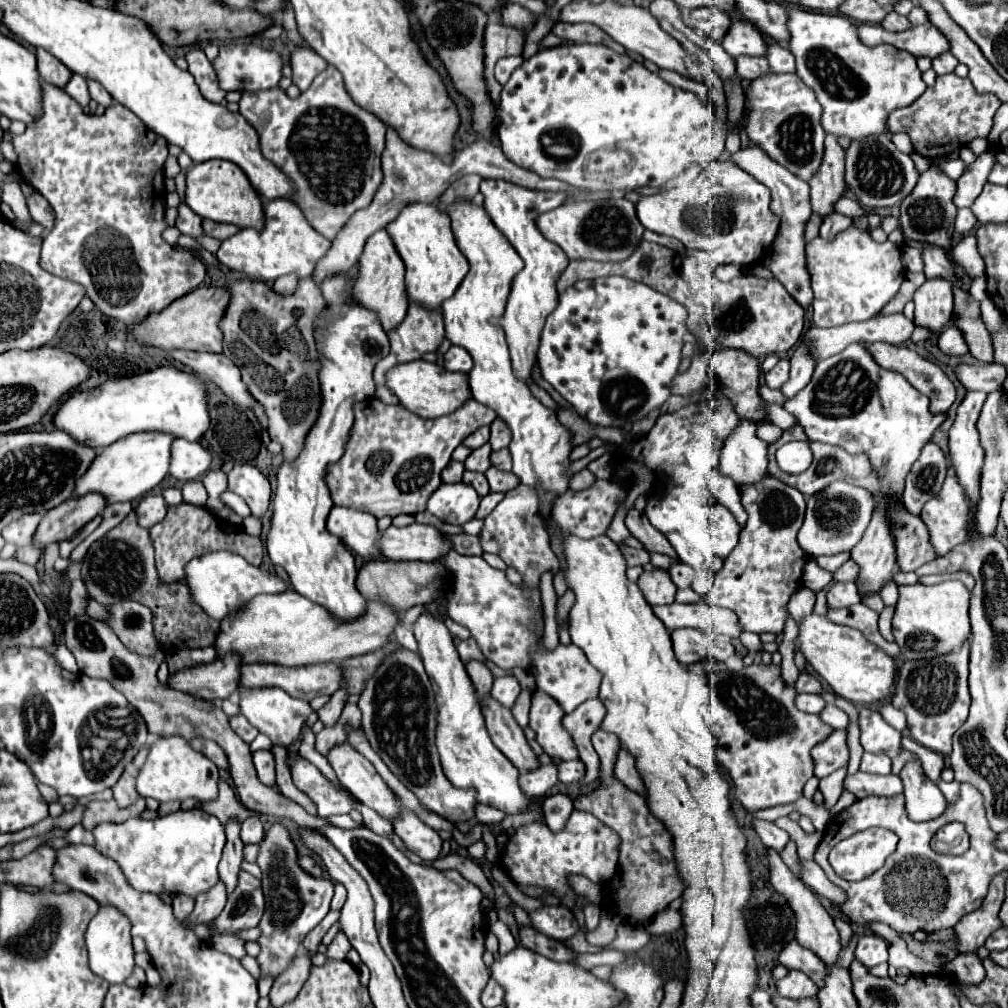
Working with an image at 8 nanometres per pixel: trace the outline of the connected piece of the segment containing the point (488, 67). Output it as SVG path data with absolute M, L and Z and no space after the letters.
M493 19L489 21L487 33L485 33L485 83L487 83L487 91L495 105L501 93L501 85L493 79L493 65L501 57L521 55L523 47L525 47L523 31L509 27L509 25L495 23Z

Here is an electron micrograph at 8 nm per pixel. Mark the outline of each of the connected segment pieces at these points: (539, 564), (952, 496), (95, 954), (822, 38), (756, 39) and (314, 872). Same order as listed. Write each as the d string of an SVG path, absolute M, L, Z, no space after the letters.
M519 485L505 493L505 499L493 509L491 515L485 517L479 539L485 553L495 553L507 563L507 567L517 569L523 577L521 589L527 601L531 601L531 593L539 589L543 573L559 571L559 559L549 545L549 533L539 515L539 497L533 489L527 489L527 485Z
M949 467L947 471L947 477L945 477L945 483L943 483L943 489L925 503L923 511L921 511L921 519L923 523L927 525L929 529L929 537L931 537L931 545L935 549L935 555L943 557L947 555L953 547L965 543L969 539L969 523L971 523L971 517L973 517L973 507L971 507L971 501L967 499L965 495L965 489L963 485L959 483L957 479L957 473L953 467Z
M99 907L99 913L95 915L95 919L91 919L87 931L85 931L85 943L87 943L87 951L89 951L89 969L105 979L109 985L121 985L125 983L135 967L133 961L133 947L131 947L131 935L129 935L129 927L131 923L127 921L127 917L123 913L119 913L117 909L111 907Z
M787 5L787 29L789 29L789 51L797 63L797 75L803 79L807 87L813 89L817 101L823 107L821 125L827 133L835 133L837 137L847 135L849 139L859 139L873 133L885 133L887 113L895 107L911 105L923 91L925 83L921 79L921 71L917 69L917 59L899 51L891 45L865 47L859 37L855 37L855 25L843 15L829 13L811 13L799 7Z
M731 17L731 27L721 39L721 45L731 57L739 57L739 55L761 57L763 49L767 49L767 43L763 41L761 33L753 29L751 23L739 21L737 17Z
M299 857L297 863L299 863L299 867L301 867L305 873L309 873L311 877L317 877L317 879L323 877L323 869L319 869L319 865L315 863L313 857Z

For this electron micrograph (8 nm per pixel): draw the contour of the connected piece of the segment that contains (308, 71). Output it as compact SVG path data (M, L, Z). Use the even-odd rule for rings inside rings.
M293 47L291 67L293 67L293 83L301 91L305 91L313 83L313 79L327 67L327 63L309 47Z

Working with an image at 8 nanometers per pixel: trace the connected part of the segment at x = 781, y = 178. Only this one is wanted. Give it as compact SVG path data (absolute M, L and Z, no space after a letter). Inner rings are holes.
M749 145L745 151L737 151L731 155L731 161L739 165L743 171L753 175L759 183L767 185L771 189L771 211L781 217L781 227L777 233L777 239L765 259L765 267L771 271L771 275L787 289L787 293L803 307L807 309L813 301L813 291L809 285L807 269L803 269L803 245L805 245L805 225L813 213L811 209L811 197L809 197L809 183L795 177L791 171L787 171L783 165L771 161L759 147Z

